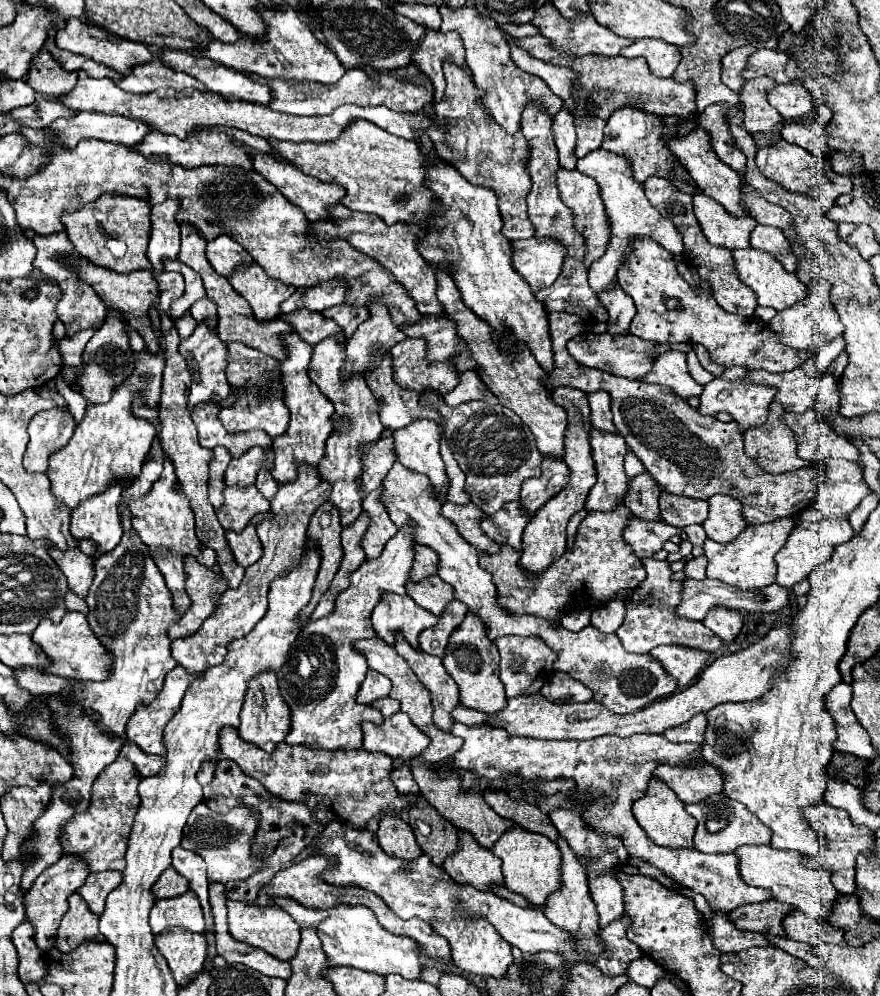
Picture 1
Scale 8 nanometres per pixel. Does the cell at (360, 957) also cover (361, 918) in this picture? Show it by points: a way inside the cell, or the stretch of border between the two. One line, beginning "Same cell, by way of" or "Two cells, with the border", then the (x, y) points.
Same cell, by way of (364, 958), (364, 944)

